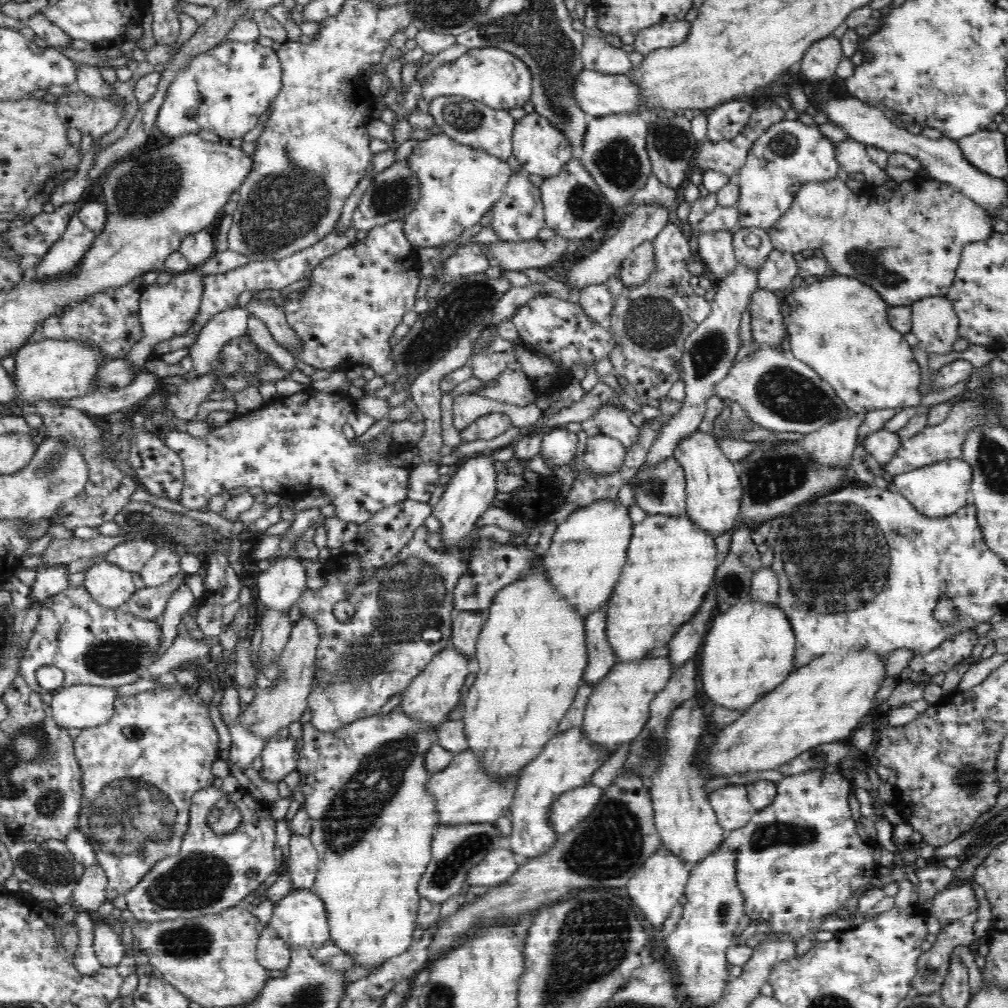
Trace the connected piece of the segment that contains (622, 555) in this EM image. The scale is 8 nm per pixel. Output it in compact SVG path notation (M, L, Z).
M596 500L576 509L564 522L557 524L551 545L542 555L543 570L558 594L584 620L610 600L626 564L633 526L628 508L619 500Z

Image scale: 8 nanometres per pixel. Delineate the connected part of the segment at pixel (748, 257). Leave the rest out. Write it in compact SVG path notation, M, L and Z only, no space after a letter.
M741 228L733 234L733 247L739 264L756 271L775 249L768 231L762 228Z

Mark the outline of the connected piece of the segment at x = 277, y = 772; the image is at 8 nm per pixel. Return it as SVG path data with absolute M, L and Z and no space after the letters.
M289 735L286 738L269 739L265 742L257 764L259 775L272 784L278 784L284 776L297 770L298 750L296 739Z

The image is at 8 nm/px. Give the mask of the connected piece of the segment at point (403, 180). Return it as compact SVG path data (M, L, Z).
M407 158L396 161L386 170L382 170L365 190L353 214L353 227L362 236L383 224L395 220L403 221L404 217L414 210L416 203L420 200L420 195L420 181L415 170L409 167Z

